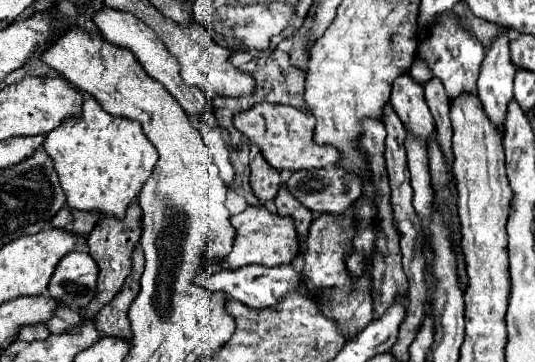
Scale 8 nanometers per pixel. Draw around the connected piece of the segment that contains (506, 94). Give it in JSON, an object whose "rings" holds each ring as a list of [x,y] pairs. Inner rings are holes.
{"rings":[[[501,35],[491,43],[491,49],[481,65],[479,79],[479,99],[483,111],[499,133],[505,131],[505,115],[507,105],[513,99],[515,71],[517,67],[513,67],[509,59],[509,39]]]}

